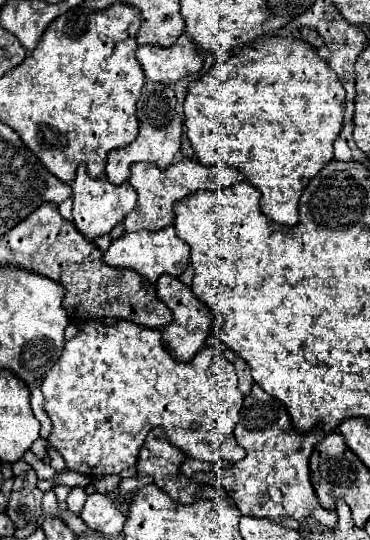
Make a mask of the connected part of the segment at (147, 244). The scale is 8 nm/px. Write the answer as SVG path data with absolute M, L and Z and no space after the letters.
M166 227L162 231L138 231L138 233L124 233L122 237L114 239L110 249L104 253L104 261L118 269L132 269L140 273L146 281L156 283L156 279L164 273L180 277L190 263L190 247L176 235L174 227Z

